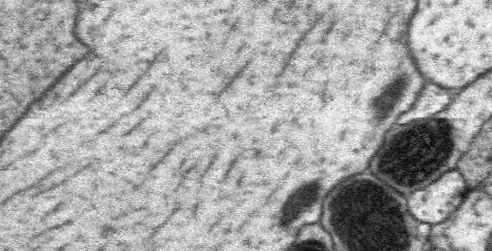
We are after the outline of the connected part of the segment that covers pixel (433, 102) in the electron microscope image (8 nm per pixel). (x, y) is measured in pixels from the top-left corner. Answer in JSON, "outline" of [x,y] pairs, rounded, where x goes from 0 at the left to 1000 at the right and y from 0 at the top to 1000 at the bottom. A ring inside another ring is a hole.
{"outline":[[[868,323],[866,343],[854,367],[843,422],[809,470],[809,494],[833,494],[843,478],[866,478],[882,454],[900,446],[923,394],[929,359],[907,351],[882,323]]]}

